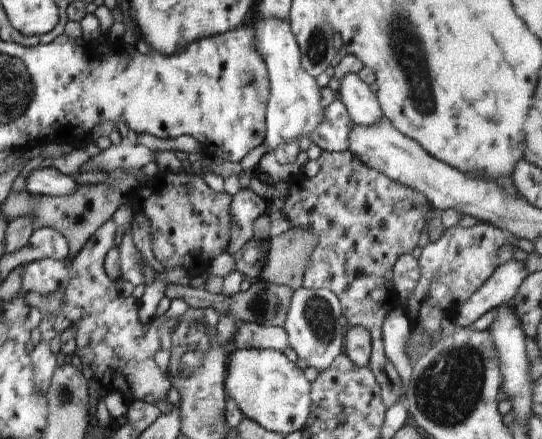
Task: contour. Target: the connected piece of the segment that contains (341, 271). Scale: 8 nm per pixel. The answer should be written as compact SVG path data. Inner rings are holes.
M323 151L317 161L321 164L320 174L306 178L299 186L286 186L282 208L292 227L310 229L317 236L316 248L303 274L303 286L307 289L331 290L339 298L348 326L362 325L371 334L371 357L367 366L381 388L381 399L388 410L399 403L403 396L401 376L388 360L382 340L384 319L394 308L389 301L394 295L393 266L400 256L412 253L416 248L431 206L423 192L388 179L383 172L366 166L350 151Z

